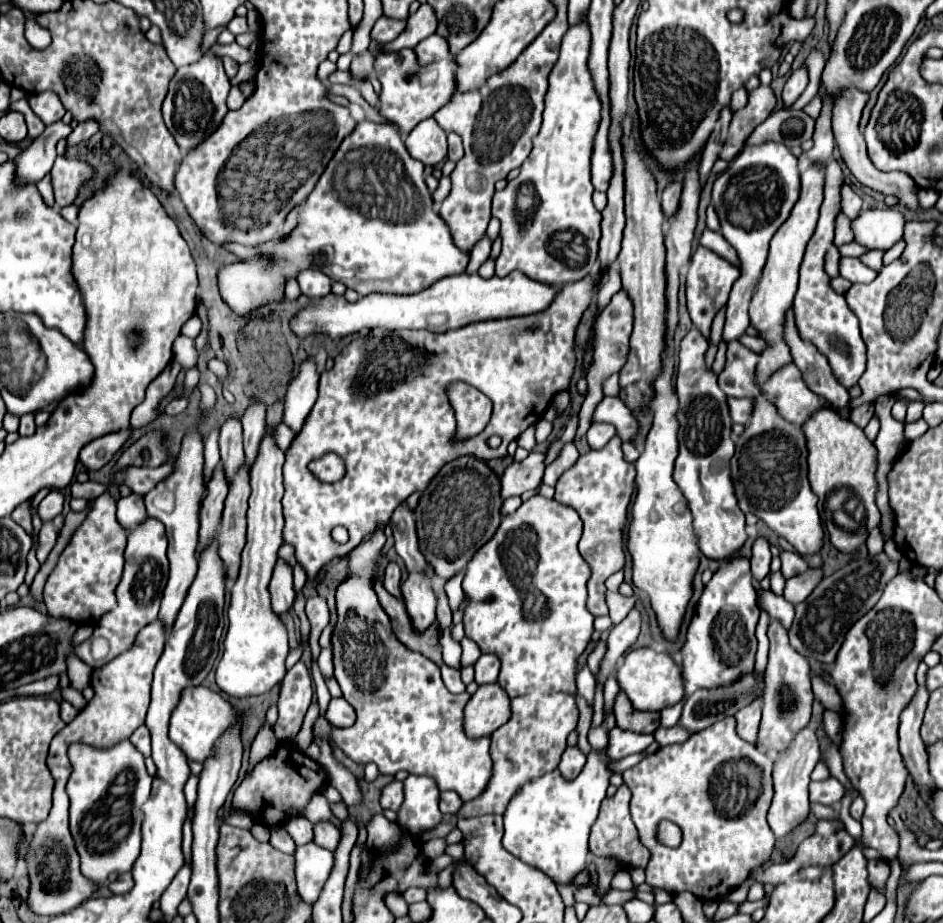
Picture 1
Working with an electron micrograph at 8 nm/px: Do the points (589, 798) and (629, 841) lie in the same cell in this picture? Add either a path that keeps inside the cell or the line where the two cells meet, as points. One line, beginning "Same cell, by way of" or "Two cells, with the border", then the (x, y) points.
Two cells, with the border (591, 853), (589, 846), (590, 829), (592, 828), (593, 822), (596, 821), (596, 817), (599, 813), (602, 801), (607, 797)

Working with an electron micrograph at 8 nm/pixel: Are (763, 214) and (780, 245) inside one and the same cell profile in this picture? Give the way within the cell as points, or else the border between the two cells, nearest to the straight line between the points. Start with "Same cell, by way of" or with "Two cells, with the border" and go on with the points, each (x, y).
Two cells, with the border (751, 319), (749, 316), (749, 302), (766, 264), (770, 241), (779, 232), (779, 228), (788, 220), (796, 201), (799, 199), (801, 173)

